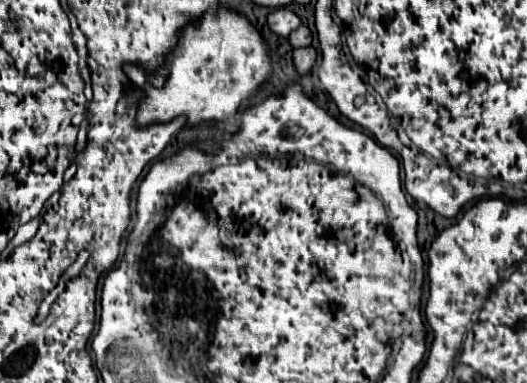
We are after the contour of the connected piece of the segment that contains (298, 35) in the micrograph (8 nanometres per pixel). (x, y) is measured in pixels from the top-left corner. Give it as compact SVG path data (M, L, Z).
M300 26L300 28L294 30L288 38L290 38L290 44L292 44L294 48L302 48L302 46L310 46L310 44L312 44L312 36L310 36L308 26Z

